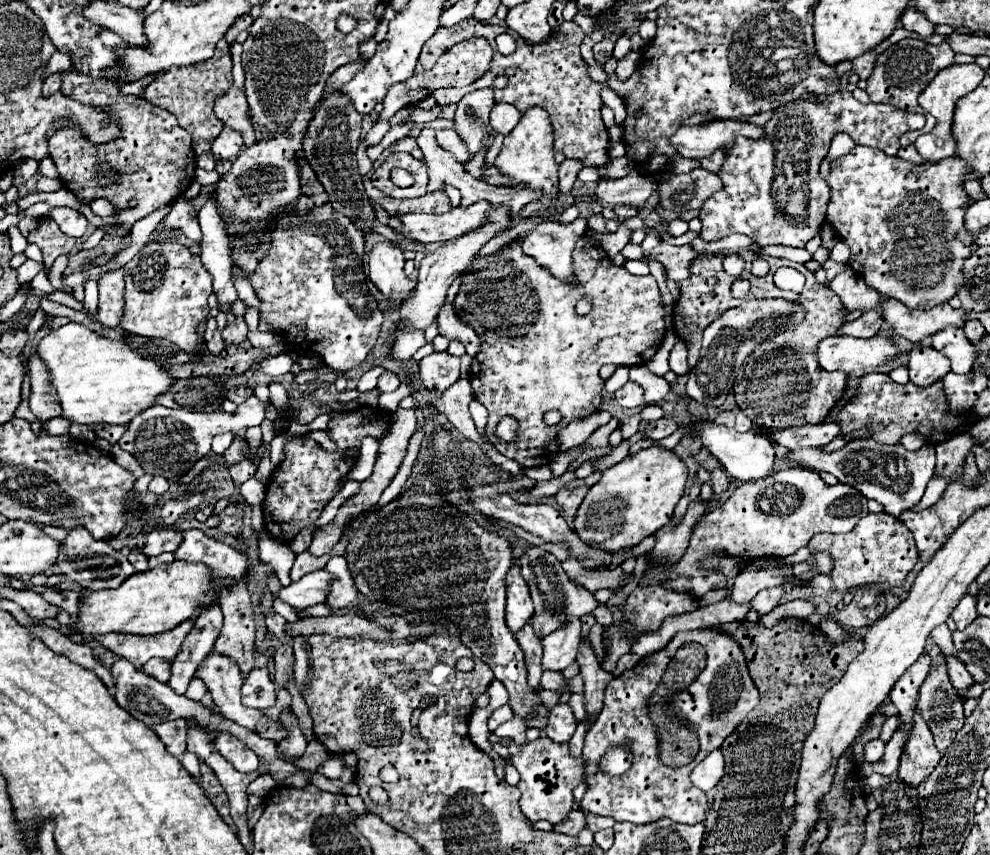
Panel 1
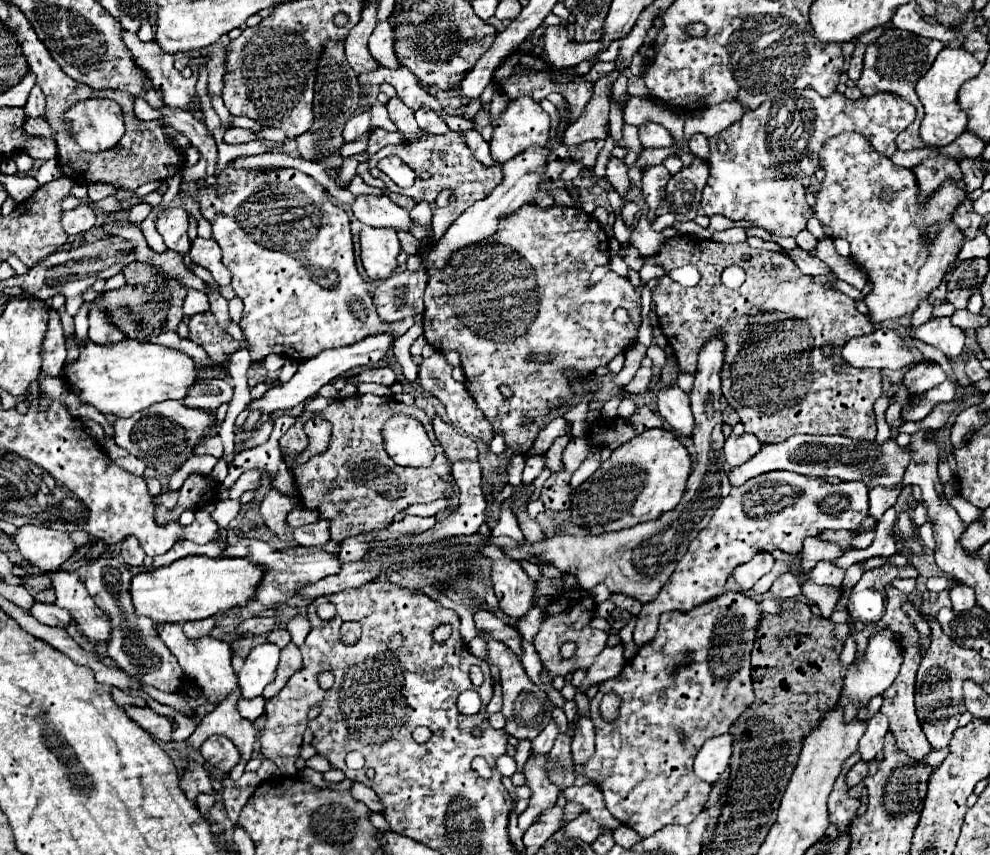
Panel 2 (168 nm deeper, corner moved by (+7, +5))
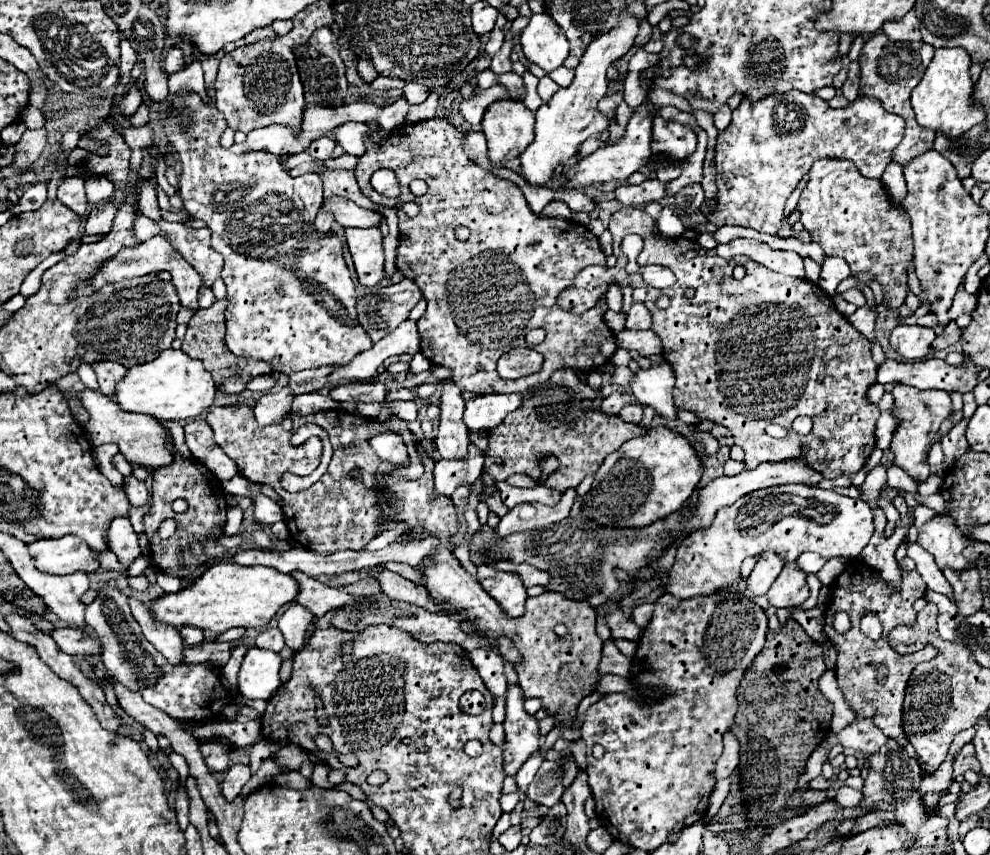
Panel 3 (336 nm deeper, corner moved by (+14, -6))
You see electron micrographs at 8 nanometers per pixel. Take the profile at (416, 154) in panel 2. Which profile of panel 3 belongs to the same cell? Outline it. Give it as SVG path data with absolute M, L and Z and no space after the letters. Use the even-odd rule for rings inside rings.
M446 117L424 119L418 123L402 123L398 129L388 133L382 145L374 145L368 141L366 153L358 157L358 165L354 171L360 191L374 203L396 205L398 201L412 201L422 207L416 217L408 217L404 211L400 211L400 245L396 249L398 269L404 273L404 277L416 281L422 289L422 295L428 299L428 309L418 321L418 331L422 337L422 355L436 365L448 367L454 373L454 381L460 391L472 393L530 393L532 387L540 385L542 381L548 381L556 369L566 367L572 371L594 371L602 367L616 351L614 333L604 321L606 303L602 301L598 307L582 315L564 311L556 303L560 291L568 289L574 277L584 267L606 263L606 255L600 249L598 237L592 235L584 225L574 223L572 219L544 219L534 215L518 185L510 179L492 175L490 169L480 169L464 153L462 143L464 131L456 129ZM382 167L392 169L396 173L400 183L400 197L388 199L372 189L370 177ZM412 179L422 179L428 183L428 193L424 197L414 197L410 193L408 185ZM458 225L466 225L472 231L472 237L464 243L454 237L454 229ZM536 327L548 331L548 337L542 345L530 345L530 349L544 355L544 365L540 373L516 381L498 377L496 361L500 357L500 351L528 347L524 335Z

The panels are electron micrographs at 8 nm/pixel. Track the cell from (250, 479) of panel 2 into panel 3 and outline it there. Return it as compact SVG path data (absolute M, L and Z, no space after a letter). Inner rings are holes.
M250 483L250 489L254 493L254 513L256 513L256 521L258 523L272 525L276 521L284 521L284 511L282 511L280 503L264 497L256 483Z

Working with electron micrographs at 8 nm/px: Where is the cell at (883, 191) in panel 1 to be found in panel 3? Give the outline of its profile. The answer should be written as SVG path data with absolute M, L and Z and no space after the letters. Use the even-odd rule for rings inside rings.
M820 159L810 169L810 179L798 201L800 223L826 255L842 257L852 273L870 271L884 289L884 303L898 309L908 293L906 267L912 259L910 217L884 189L880 179L866 179L850 161Z

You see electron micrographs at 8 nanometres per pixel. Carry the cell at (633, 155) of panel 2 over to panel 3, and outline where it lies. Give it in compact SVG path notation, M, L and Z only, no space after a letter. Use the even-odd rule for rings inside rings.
M622 11L622 19L618 21L618 27L608 31L606 35L600 35L590 43L586 49L582 63L576 67L574 83L566 89L558 89L554 97L548 103L542 103L542 107L536 113L536 139L534 143L522 153L522 175L530 185L544 185L558 163L568 161L576 155L576 149L594 133L602 133L608 129L608 119L598 111L596 103L606 95L608 79L606 71L608 67L628 53L628 49L634 45L634 37L638 33L638 21L628 11Z

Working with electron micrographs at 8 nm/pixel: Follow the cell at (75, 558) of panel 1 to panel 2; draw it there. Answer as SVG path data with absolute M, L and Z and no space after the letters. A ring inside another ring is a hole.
M93 558L87 562L85 586L91 598L97 600L97 606L109 614L113 624L113 640L109 640L107 644L107 654L119 664L119 668L123 668L129 676L137 678L139 682L151 684L163 692L177 692L185 682L181 666L177 664L177 658L169 652L169 648L165 648L165 644L159 638L153 640L153 636L157 636L153 632L153 622L133 616L133 608L129 608L131 578L133 572L115 558Z

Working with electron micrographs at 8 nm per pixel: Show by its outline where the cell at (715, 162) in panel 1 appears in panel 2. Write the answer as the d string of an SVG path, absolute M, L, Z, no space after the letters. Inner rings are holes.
M693 134L691 140L689 140L689 150L691 150L697 158L707 160L707 158L709 158L709 144L707 144L707 138L705 138L703 134Z

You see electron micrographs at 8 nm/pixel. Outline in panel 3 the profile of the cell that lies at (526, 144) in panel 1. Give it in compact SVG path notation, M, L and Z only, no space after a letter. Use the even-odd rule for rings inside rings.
M498 99L486 109L482 129L488 139L488 159L494 165L504 165L510 159L520 157L526 151L526 147L534 141L534 113L522 101Z

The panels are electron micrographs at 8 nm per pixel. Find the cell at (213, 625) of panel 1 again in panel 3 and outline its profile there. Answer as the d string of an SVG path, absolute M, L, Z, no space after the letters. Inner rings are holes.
M188 625L188 627L182 627L180 629L180 635L182 635L182 639L184 639L184 643L186 645L200 645L202 641L204 641L204 633L202 633L202 629L198 629L198 627L192 627L192 625Z

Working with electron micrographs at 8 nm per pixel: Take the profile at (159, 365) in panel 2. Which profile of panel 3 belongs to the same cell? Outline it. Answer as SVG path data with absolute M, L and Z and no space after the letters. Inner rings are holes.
M166 349L158 359L142 367L128 369L126 377L118 383L116 401L124 411L150 415L158 421L186 421L202 415L216 399L216 383L202 361L192 359L184 351Z

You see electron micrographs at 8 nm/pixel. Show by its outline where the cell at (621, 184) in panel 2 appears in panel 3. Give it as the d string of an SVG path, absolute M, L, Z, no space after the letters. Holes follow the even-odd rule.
M624 207L612 215L608 225L614 247L620 247L621 259L617 259L614 267L586 267L582 273L576 275L574 285L562 293L562 309L572 311L576 315L596 307L600 299L604 299L608 287L618 283L626 287L634 283L634 287L646 287L648 299L646 307L652 313L652 331L658 333L664 345L662 357L674 367L676 373L676 387L674 387L674 403L678 409L688 409L696 413L700 419L724 425L732 431L734 443L742 447L746 453L746 469L754 469L760 463L772 461L788 461L800 459L800 445L808 443L808 453L804 461L812 465L812 469L820 471L826 479L836 479L842 473L856 473L866 465L874 449L874 429L880 417L876 405L866 403L866 391L870 385L876 383L878 365L870 353L870 341L858 333L846 317L834 307L832 297L826 295L816 283L806 279L790 279L786 275L778 275L760 263L752 261L750 257L732 257L722 259L714 251L702 249L696 241L686 237L662 237L654 231L654 219L634 207ZM628 233L638 233L644 239L644 251L638 255L636 263L644 265L664 265L676 275L676 283L668 289L654 289L644 283L640 273L629 275L625 270L628 259L621 250L622 239ZM736 265L746 267L744 279L734 279L732 271ZM686 289L694 289L694 297L686 299ZM666 295L670 305L666 309L658 309L658 297ZM824 373L826 379L818 383L816 375ZM798 415L810 415L814 427L808 435L800 437L792 431L792 421ZM768 425L782 425L788 429L786 439L774 439L766 433ZM826 463L826 464L820 464Z

